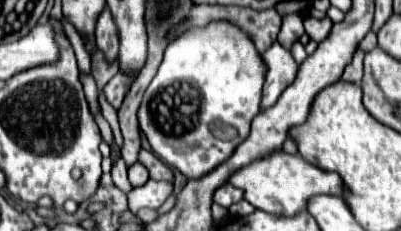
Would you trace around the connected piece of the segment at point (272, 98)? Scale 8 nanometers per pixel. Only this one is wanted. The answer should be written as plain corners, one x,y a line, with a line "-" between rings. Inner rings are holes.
274,42
274,46
270,46
270,50
266,50
262,54
262,60
266,64
266,82
264,82
262,104
260,104
264,110
264,108
274,106
274,102
280,98
280,94
296,78
298,64
290,56
290,52
284,50
278,42

